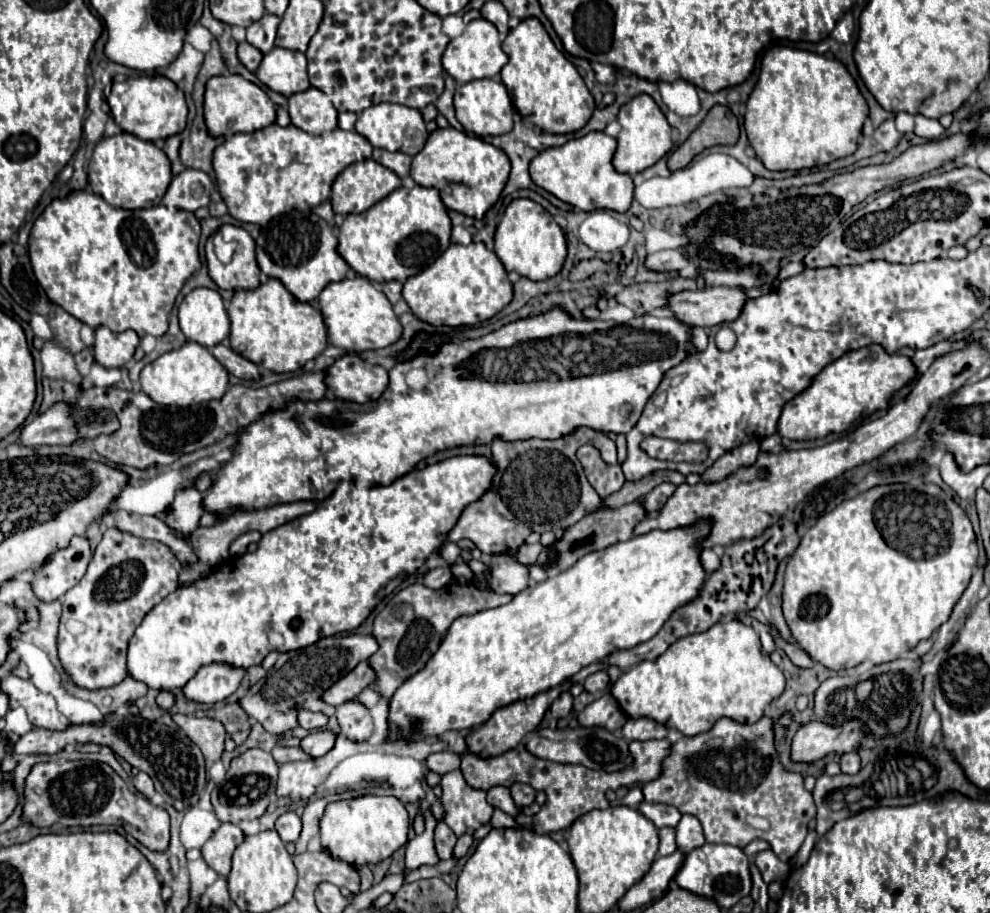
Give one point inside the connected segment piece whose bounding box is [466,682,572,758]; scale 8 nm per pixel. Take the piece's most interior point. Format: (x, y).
(507, 726)

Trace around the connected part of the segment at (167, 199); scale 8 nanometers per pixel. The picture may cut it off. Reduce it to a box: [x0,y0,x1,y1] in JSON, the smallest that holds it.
[162,168,212,212]

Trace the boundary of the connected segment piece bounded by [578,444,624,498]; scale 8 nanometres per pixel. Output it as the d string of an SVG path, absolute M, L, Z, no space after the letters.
M586 444L586 446L578 448L578 460L584 466L588 482L596 488L596 492L602 498L620 490L620 486L624 484L624 474L622 474L620 464L616 464L616 466L606 464L594 446Z

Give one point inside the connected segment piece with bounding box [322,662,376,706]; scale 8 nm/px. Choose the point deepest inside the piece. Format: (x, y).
(356, 680)

